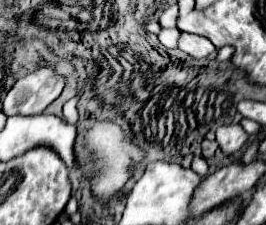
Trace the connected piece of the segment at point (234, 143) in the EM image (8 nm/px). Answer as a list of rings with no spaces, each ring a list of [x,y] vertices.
[[[239,124],[222,125],[215,131],[215,135],[217,135],[219,149],[225,155],[233,155],[241,151],[249,137]]]

